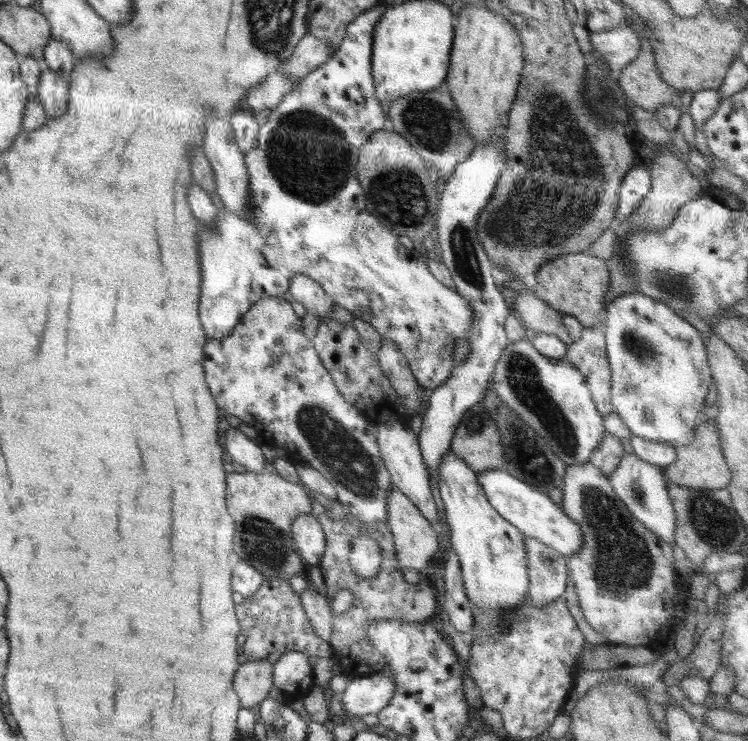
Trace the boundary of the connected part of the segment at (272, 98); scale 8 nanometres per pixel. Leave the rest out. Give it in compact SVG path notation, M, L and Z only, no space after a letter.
M280 72L270 73L264 81L250 89L244 107L251 111L272 109L280 103L284 93L290 91L292 86L295 86L295 83L286 80L286 76L282 76Z

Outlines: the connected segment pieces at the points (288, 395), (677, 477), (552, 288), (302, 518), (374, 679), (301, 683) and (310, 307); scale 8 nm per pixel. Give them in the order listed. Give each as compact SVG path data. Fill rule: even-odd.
M283 296L258 300L248 312L242 314L226 338L207 339L203 366L206 384L220 409L254 427L260 441L272 447L294 448L294 454L304 458L332 484L337 494L336 500L344 503L348 512L360 523L366 526L386 521L386 498L395 486L378 451L376 424L367 421L350 401L346 402L342 397L322 364L313 341L304 335L301 318Z
M703 420L699 431L694 433L692 443L675 447L675 452L676 461L663 469L668 481L680 486L712 490L726 487L729 483L731 472L720 446L720 434L718 434L714 421Z
M590 252L568 253L548 261L539 269L536 281L536 296L561 313L572 315L586 328L598 322L599 312L605 308L606 291L610 289L607 262Z
M300 514L292 523L293 544L307 567L318 565L325 551L326 538L315 514Z
M378 673L370 677L358 677L349 682L342 693L342 706L354 716L378 714L388 706L395 687L390 673Z
M300 652L284 653L280 660L273 664L273 687L283 695L303 699L314 685L314 673L309 658Z
M296 273L290 282L288 292L294 300L303 304L306 313L318 316L319 322L330 319L330 311L334 309L335 303L318 282L301 273Z

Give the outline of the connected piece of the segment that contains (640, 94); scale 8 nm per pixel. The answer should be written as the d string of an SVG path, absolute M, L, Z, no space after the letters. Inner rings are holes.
M640 38L638 56L618 73L624 94L638 107L654 113L660 106L682 107L680 93L660 77L656 56L647 39Z

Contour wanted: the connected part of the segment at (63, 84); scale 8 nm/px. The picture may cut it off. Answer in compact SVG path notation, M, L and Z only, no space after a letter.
M44 68L37 84L37 100L42 104L46 116L58 118L68 110L68 80L58 76L54 70Z

